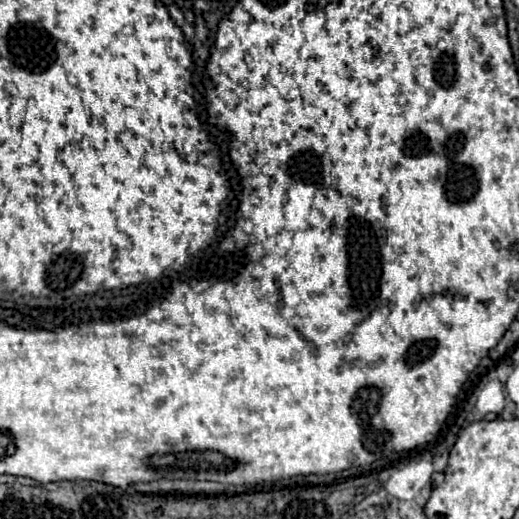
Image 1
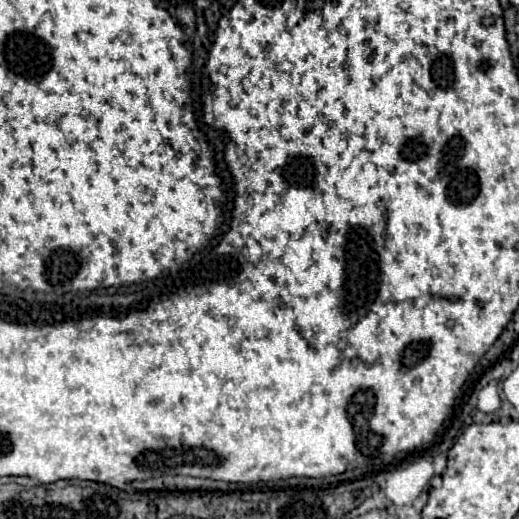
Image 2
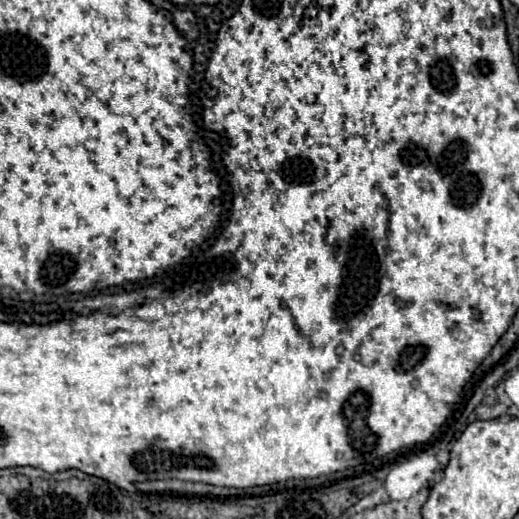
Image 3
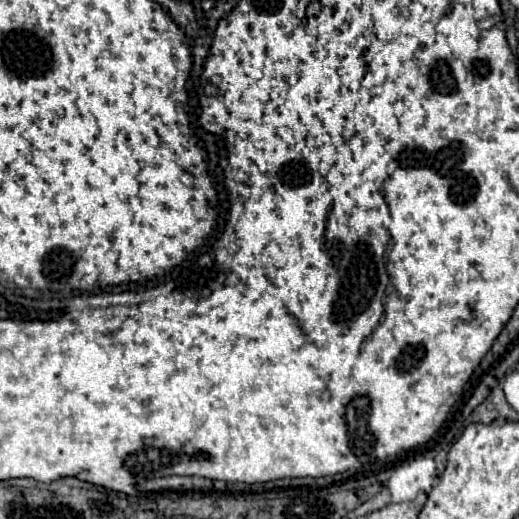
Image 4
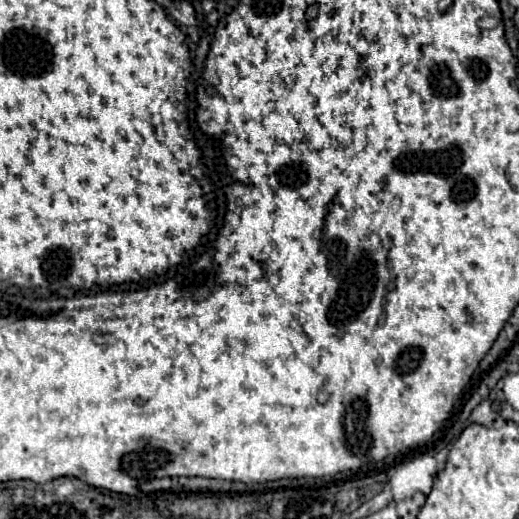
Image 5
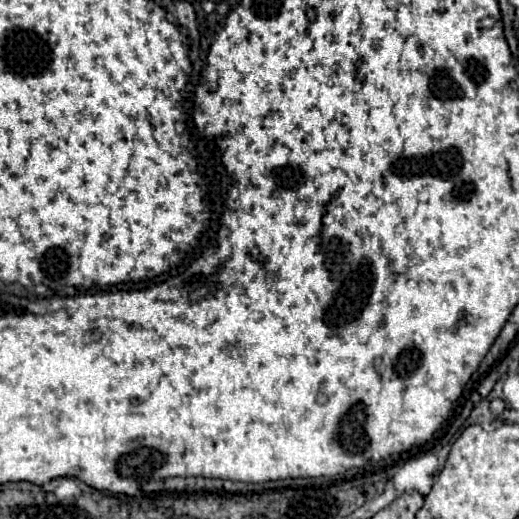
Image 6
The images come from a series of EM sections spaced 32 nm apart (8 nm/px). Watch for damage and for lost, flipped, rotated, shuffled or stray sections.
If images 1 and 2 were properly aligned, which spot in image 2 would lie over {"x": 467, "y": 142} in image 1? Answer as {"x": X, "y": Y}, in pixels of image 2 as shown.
{"x": 468, "y": 142}

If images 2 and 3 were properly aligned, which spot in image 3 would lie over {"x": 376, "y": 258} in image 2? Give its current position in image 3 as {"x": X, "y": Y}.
{"x": 376, "y": 259}

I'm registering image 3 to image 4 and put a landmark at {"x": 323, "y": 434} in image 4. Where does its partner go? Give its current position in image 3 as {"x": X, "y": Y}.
{"x": 319, "y": 434}

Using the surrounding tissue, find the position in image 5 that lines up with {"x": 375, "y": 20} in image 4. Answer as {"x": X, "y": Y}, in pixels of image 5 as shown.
{"x": 375, "y": 20}

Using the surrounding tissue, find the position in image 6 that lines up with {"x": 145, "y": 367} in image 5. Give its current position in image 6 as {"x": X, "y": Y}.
{"x": 145, "y": 367}

